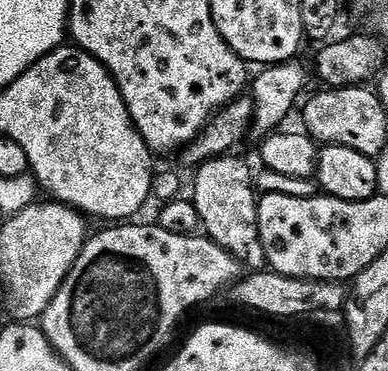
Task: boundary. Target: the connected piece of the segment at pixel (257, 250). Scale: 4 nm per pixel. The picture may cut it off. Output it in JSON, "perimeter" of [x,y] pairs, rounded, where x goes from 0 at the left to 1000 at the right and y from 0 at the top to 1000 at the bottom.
{"perimeter":[[[585,418],[580,423],[552,423],[541,434],[531,437],[528,445],[508,447],[505,464],[510,466],[500,477],[500,523],[495,523],[495,539],[500,555],[505,558],[505,569],[515,580],[515,590],[521,593],[521,604],[515,609],[518,625],[528,631],[528,636],[539,639],[544,650],[554,650],[567,666],[577,671],[588,682],[588,687],[598,687],[606,693],[616,709],[616,717],[626,728],[634,730],[675,730],[688,722],[686,690],[680,687],[680,655],[670,655],[670,623],[665,620],[665,547],[668,534],[660,528],[660,499],[649,485],[649,466],[644,477],[644,456],[631,445],[629,437],[613,426],[613,418]]]}

